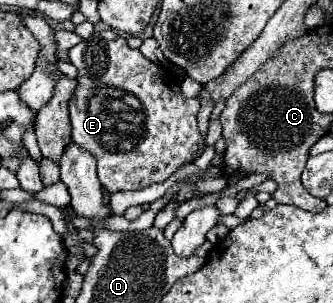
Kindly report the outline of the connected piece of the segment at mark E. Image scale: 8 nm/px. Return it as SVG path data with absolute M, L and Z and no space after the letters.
M102 31L102 43L80 41L68 51L68 59L78 69L76 93L68 103L72 141L86 147L98 159L98 179L108 193L144 189L152 183L160 183L180 165L190 163L200 155L206 139L200 133L196 119L200 111L198 97L184 97L174 75L162 65L148 61L138 49L130 49L120 33Z

